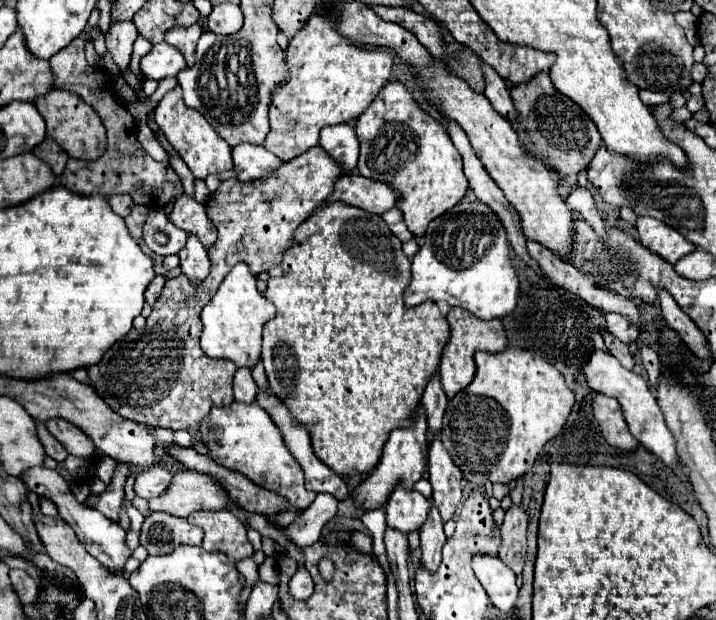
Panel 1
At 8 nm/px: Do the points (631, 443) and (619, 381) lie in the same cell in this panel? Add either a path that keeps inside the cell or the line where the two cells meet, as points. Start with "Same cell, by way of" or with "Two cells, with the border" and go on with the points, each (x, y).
Two cells, with the border (596, 393), (601, 393), (605, 396), (616, 398), (619, 401), (627, 426), (629, 427), (631, 434), (640, 442), (641, 448)

